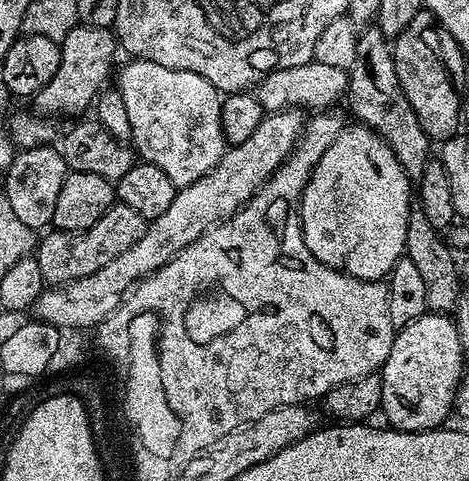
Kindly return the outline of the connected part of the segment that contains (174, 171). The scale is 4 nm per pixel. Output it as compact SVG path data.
M139 59L129 60L129 65L120 73L120 82L118 88L122 95L122 103L126 105L126 116L130 118L130 131L132 132L131 144L134 146L135 152L140 153L147 164L158 167L170 179L170 183L174 183L177 187L183 187L194 183L198 179L202 179L202 175L206 175L212 170L222 159L226 142L224 132L222 131L222 121L220 119L220 103L222 100L221 94L206 80L202 79L202 75L198 75L194 71L182 71L174 67L162 67L162 63L150 63Z

